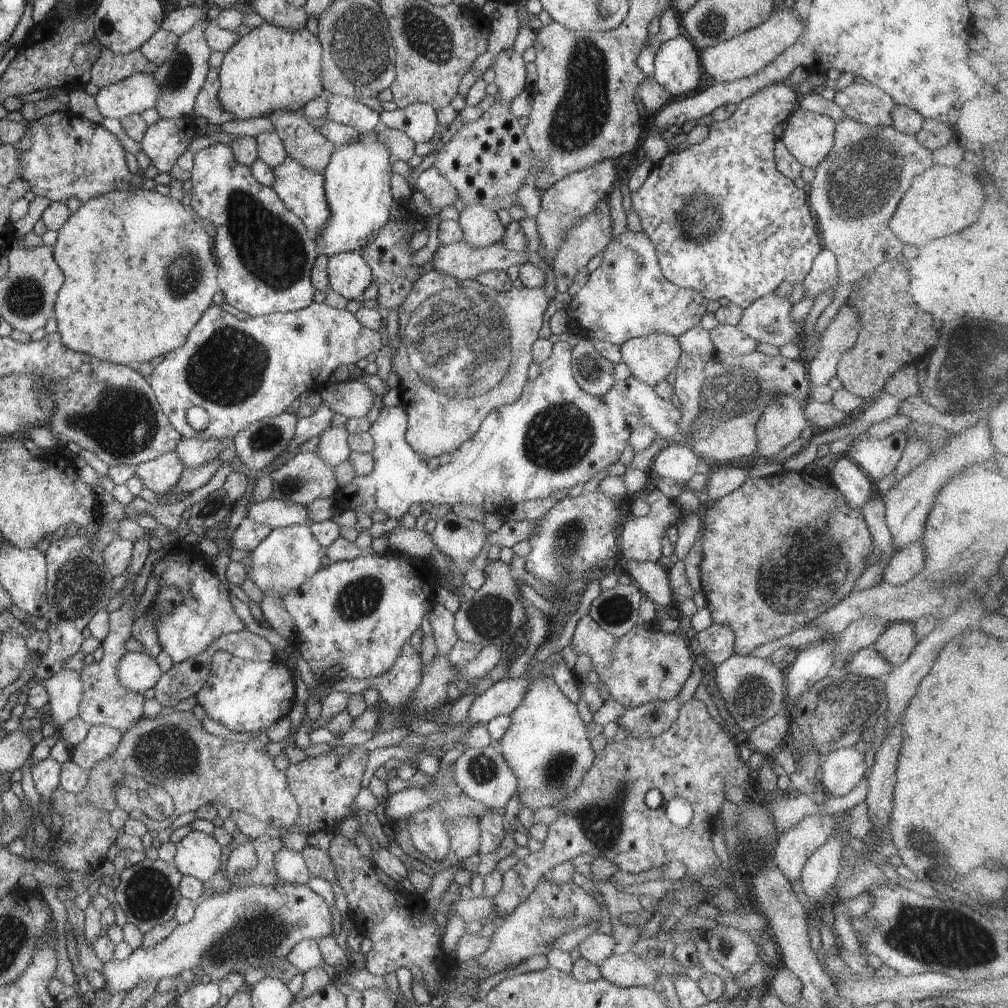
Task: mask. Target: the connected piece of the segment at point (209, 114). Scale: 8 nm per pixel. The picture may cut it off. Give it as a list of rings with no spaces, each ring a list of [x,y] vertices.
[[[210,69],[207,72],[202,90],[196,97],[192,115],[197,118],[205,118],[208,123],[220,126],[222,123],[231,121],[232,115],[225,111],[218,100],[219,74],[217,69]]]

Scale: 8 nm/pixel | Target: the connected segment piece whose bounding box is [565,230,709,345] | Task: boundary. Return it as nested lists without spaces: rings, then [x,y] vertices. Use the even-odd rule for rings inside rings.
[[[627,230],[619,237],[614,237],[603,250],[601,259],[602,264],[590,273],[586,284],[576,297],[571,298],[565,310],[570,332],[587,339],[596,338],[621,345],[631,338],[647,337],[650,333],[664,333],[678,338],[682,333],[700,326],[709,300],[698,291],[676,286],[662,276],[657,252],[646,233]]]

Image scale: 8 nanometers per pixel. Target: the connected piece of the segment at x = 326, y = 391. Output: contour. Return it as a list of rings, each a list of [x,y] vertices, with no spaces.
[[[328,381],[318,392],[317,402],[324,403],[334,414],[342,414],[346,418],[363,417],[373,407],[374,393],[363,381],[330,382]]]

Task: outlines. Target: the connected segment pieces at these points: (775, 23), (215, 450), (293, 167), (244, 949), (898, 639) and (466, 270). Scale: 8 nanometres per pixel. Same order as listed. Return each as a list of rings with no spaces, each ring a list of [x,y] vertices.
[[[782,3],[756,28],[747,30],[727,41],[699,51],[704,75],[716,83],[729,83],[745,76],[755,75],[766,68],[786,48],[791,47],[805,31],[805,22],[795,13],[795,8]]]
[[[183,439],[175,453],[186,469],[195,469],[218,459],[218,454],[227,443],[228,441],[222,442],[218,439]]]
[[[286,157],[286,160],[273,168],[275,176],[275,183],[272,188],[280,197],[280,200],[286,205],[289,211],[294,215],[299,216],[300,220],[305,222],[305,226],[312,234],[317,235],[330,220],[331,212],[328,206],[324,183],[323,174],[313,171],[312,169],[304,168],[297,160]]]
[[[276,878],[271,883],[263,885],[246,885],[245,887],[232,887],[227,893],[203,897],[197,902],[194,918],[186,924],[176,927],[176,930],[159,942],[154,948],[143,949],[138,947],[128,959],[123,961],[113,958],[106,961],[103,974],[106,976],[104,989],[108,994],[120,994],[124,990],[132,991],[140,983],[157,982],[169,977],[179,986],[180,972],[200,966],[212,981],[218,982],[228,973],[242,973],[243,975],[259,967],[262,968],[272,959],[285,957],[293,946],[302,939],[314,939],[319,942],[323,938],[332,937],[332,914],[321,896],[314,893],[308,885],[297,885]]]
[[[902,621],[889,624],[872,647],[885,661],[899,667],[910,658],[918,643],[913,625]]]
[[[462,240],[449,245],[440,245],[434,253],[434,271],[458,280],[474,279],[480,272],[488,270],[508,270],[510,266],[534,262],[534,254],[524,254],[508,250],[501,242],[486,248],[474,248]]]

